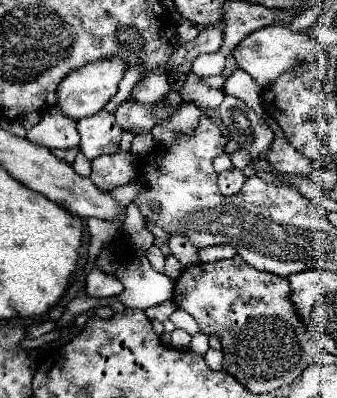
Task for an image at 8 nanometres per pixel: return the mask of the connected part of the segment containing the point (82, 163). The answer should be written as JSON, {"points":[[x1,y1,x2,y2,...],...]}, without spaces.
{"points":[[79,150,77,158,75,158,75,162,73,162,73,170,75,170,79,176,89,176,89,174,91,174,91,160,87,160,85,154,81,154,81,150]]}

